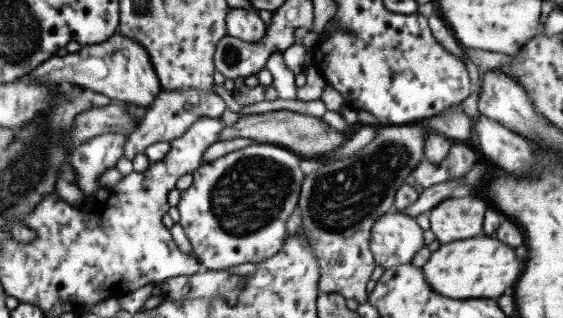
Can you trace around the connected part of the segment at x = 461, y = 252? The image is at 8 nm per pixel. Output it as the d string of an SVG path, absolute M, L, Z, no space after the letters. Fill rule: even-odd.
M479 234L469 239L460 239L446 244L431 253L420 267L425 283L433 293L447 299L496 298L515 283L522 261L517 261L513 248L503 245L494 236Z

